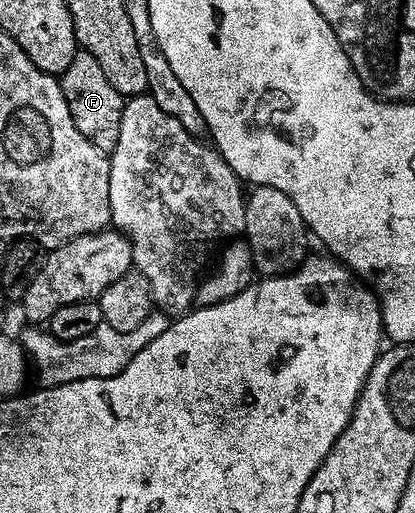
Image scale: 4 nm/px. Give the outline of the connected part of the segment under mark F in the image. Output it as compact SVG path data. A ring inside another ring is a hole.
M82 50L75 54L75 58L71 58L71 66L67 66L59 79L67 110L71 110L71 118L75 122L75 130L79 130L79 134L83 134L83 138L87 138L87 142L91 142L91 146L95 146L100 152L112 153L115 142L119 142L119 122L123 118L126 97L121 96L107 82L102 67L92 54Z

